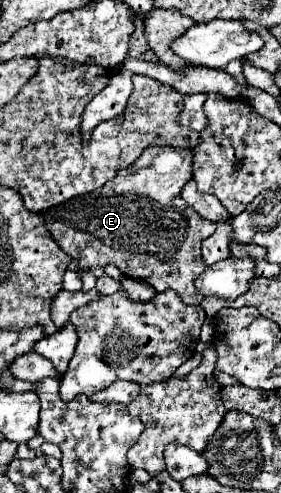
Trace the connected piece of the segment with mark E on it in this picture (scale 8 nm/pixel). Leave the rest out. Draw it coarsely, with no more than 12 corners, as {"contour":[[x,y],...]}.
{"contour":[[153,146],[39,212],[79,272],[115,264],[201,304],[215,222],[179,196],[187,148]]}

